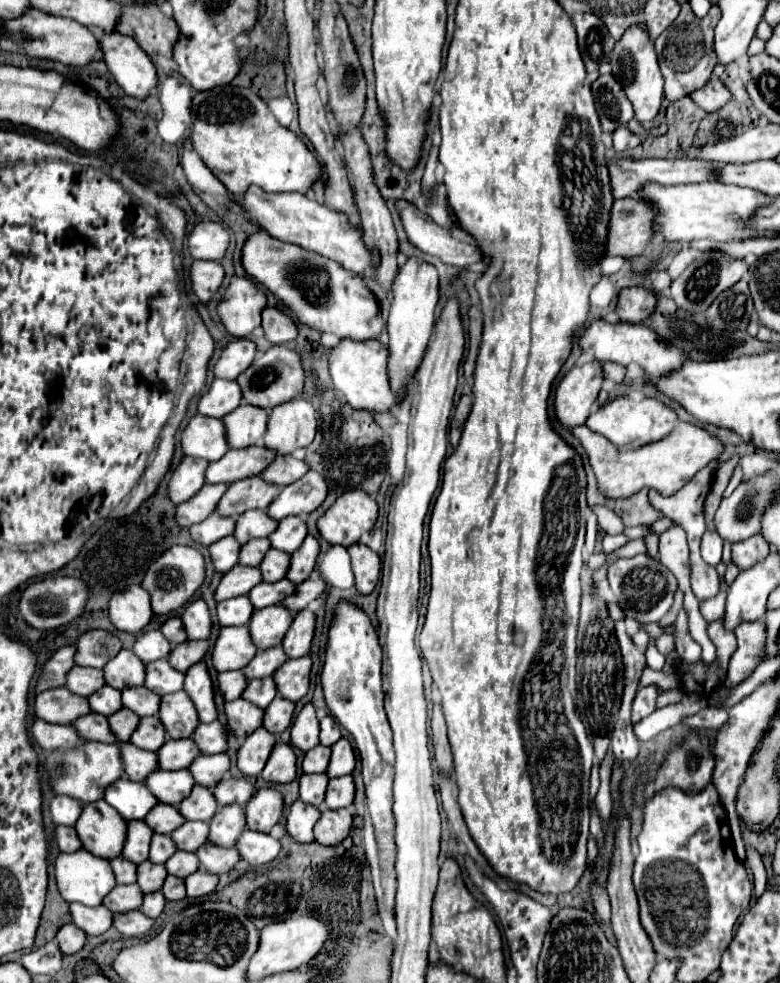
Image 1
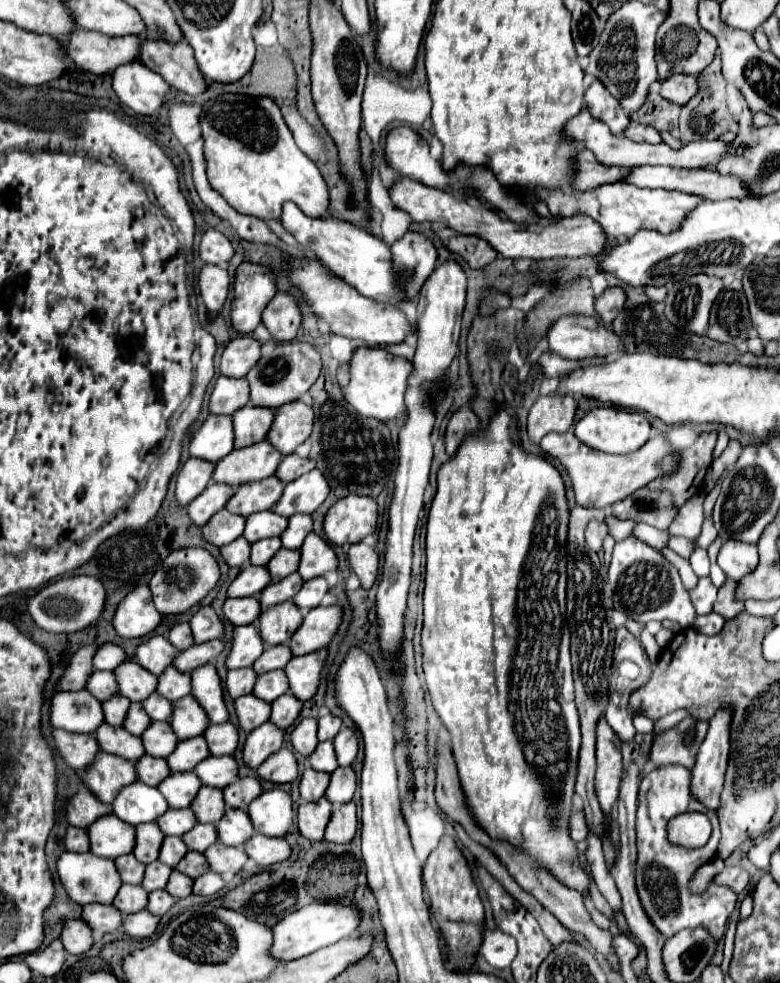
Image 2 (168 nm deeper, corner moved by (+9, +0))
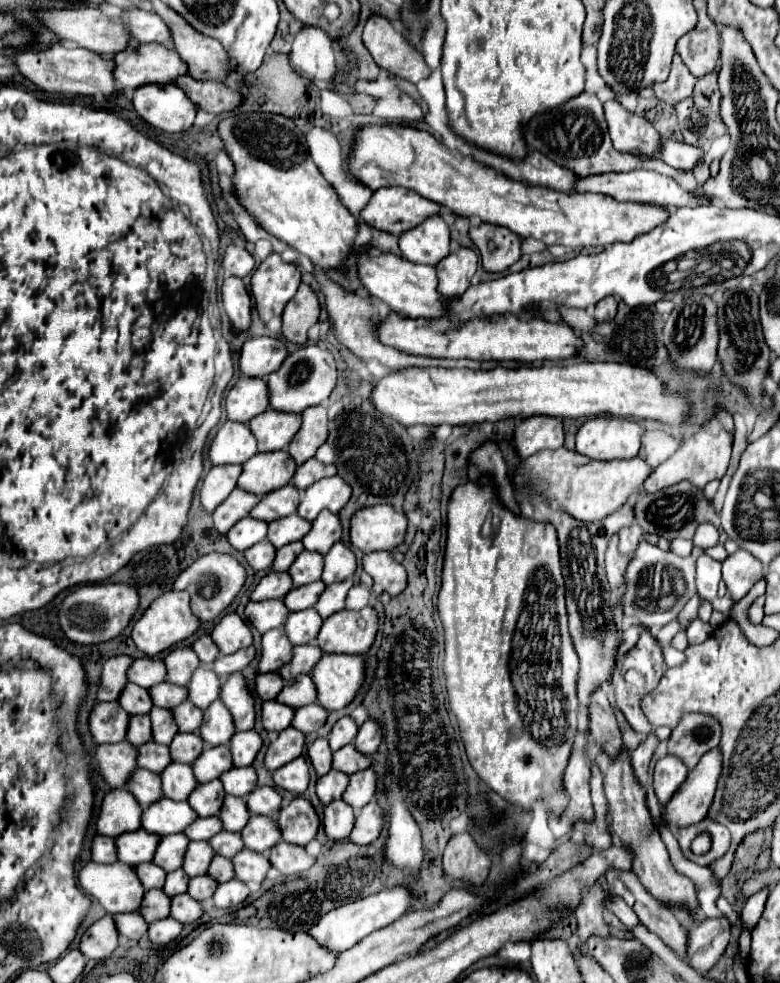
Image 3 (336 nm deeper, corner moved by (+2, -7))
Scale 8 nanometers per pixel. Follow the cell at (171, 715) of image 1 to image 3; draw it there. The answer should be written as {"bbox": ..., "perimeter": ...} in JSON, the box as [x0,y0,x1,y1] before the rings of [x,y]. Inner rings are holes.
{"bbox":[200,701,236,745],"perimeter":[[[214,701],[206,711],[204,711],[204,721],[200,727],[200,737],[210,745],[222,745],[230,743],[230,737],[236,733],[230,711],[222,701]]]}

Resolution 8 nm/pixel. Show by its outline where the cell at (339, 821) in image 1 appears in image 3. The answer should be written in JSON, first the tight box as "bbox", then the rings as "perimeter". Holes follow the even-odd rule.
{"bbox":[350,801,384,845],"perimeter":[[[370,801],[356,817],[356,823],[354,823],[354,829],[350,833],[350,841],[352,843],[358,843],[358,845],[370,845],[372,841],[378,839],[382,827],[384,827],[384,809],[376,803],[376,801]]]}

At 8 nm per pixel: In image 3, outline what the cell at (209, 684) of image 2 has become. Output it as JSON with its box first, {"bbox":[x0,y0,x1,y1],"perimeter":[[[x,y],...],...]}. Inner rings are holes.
{"bbox":[220,673,256,731],"perimeter":[[[234,673],[222,685],[220,699],[226,703],[234,717],[236,731],[250,731],[256,723],[256,699],[246,685],[242,673]]]}

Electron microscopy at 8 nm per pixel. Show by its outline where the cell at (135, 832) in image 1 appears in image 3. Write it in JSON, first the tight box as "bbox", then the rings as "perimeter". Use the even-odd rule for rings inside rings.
{"bbox":[154,833,190,873],"perimeter":[[[174,833],[174,835],[162,837],[158,851],[154,855],[154,863],[160,865],[162,869],[166,869],[168,873],[182,867],[182,857],[186,855],[188,843],[190,843],[190,839],[184,833]]]}

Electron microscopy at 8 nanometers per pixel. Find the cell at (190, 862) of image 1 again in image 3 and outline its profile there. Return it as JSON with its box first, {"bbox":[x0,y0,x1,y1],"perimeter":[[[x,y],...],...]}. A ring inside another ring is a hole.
{"bbox":[208,855,234,883],"perimeter":[[[216,855],[214,861],[210,863],[208,875],[212,875],[218,883],[226,883],[226,881],[234,879],[234,865],[232,865],[230,859],[226,859],[222,855]]]}

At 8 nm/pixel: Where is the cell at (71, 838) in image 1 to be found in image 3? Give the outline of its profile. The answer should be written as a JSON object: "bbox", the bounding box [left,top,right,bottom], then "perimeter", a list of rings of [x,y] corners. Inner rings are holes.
{"bbox":[92,835,118,863],"perimeter":[[[96,835],[92,843],[92,861],[96,863],[114,863],[118,859],[118,853],[114,849],[114,837]]]}

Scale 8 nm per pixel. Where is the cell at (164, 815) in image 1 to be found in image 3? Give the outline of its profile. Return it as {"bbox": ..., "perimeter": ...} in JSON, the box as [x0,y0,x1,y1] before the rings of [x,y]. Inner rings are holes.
{"bbox":[184,817,222,841],"perimeter":[[[206,817],[206,819],[196,819],[190,827],[186,827],[184,835],[192,841],[208,841],[214,837],[214,833],[222,831],[222,821],[220,817]]]}

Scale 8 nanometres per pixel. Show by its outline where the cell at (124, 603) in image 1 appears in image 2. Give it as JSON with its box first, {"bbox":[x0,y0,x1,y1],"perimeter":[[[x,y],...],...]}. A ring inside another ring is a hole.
{"bbox":[113,586,163,638],"perimeter":[[[137,586],[119,602],[113,616],[113,628],[121,638],[141,638],[153,632],[161,618],[163,616],[151,602],[149,586]]]}

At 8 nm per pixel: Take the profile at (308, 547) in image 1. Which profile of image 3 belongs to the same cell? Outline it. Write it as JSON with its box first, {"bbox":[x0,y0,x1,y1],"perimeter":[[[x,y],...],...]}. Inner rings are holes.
{"bbox":[322,541,356,585],"perimeter":[[[340,541],[330,549],[330,553],[324,559],[326,559],[326,563],[324,563],[322,581],[326,585],[348,579],[356,571],[356,555]]]}

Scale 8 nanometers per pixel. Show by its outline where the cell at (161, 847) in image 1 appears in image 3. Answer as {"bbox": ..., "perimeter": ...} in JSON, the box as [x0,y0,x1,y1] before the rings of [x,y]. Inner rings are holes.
{"bbox":[184,841,214,877],"perimeter":[[[192,841],[188,845],[188,851],[186,851],[186,859],[184,859],[184,871],[190,875],[190,877],[196,877],[196,875],[206,875],[206,869],[210,865],[210,861],[214,859],[214,849],[210,849],[208,843],[204,841]]]}

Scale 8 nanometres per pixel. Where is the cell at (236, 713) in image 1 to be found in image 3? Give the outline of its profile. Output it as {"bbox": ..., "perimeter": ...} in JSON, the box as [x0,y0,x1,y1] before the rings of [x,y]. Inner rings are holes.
{"bbox":[262,701,294,733],"perimeter":[[[266,701],[262,705],[262,723],[266,731],[270,733],[280,733],[284,731],[294,719],[294,709],[280,701]]]}

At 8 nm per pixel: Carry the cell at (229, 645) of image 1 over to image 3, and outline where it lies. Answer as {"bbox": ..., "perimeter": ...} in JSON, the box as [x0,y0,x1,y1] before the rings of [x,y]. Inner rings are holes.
{"bbox":[260,629,292,673],"perimeter":[[[272,629],[268,633],[262,635],[262,657],[260,657],[260,671],[268,673],[268,671],[278,671],[280,665],[286,665],[286,661],[290,661],[290,653],[292,653],[292,645],[290,641],[286,641],[286,633],[282,633],[282,629]]]}

